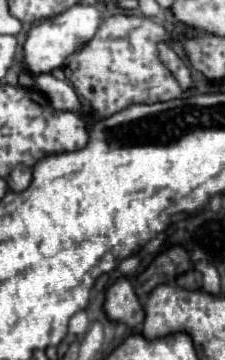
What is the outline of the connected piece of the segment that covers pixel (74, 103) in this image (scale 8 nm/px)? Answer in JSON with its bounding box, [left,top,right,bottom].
[30,74,84,112]

